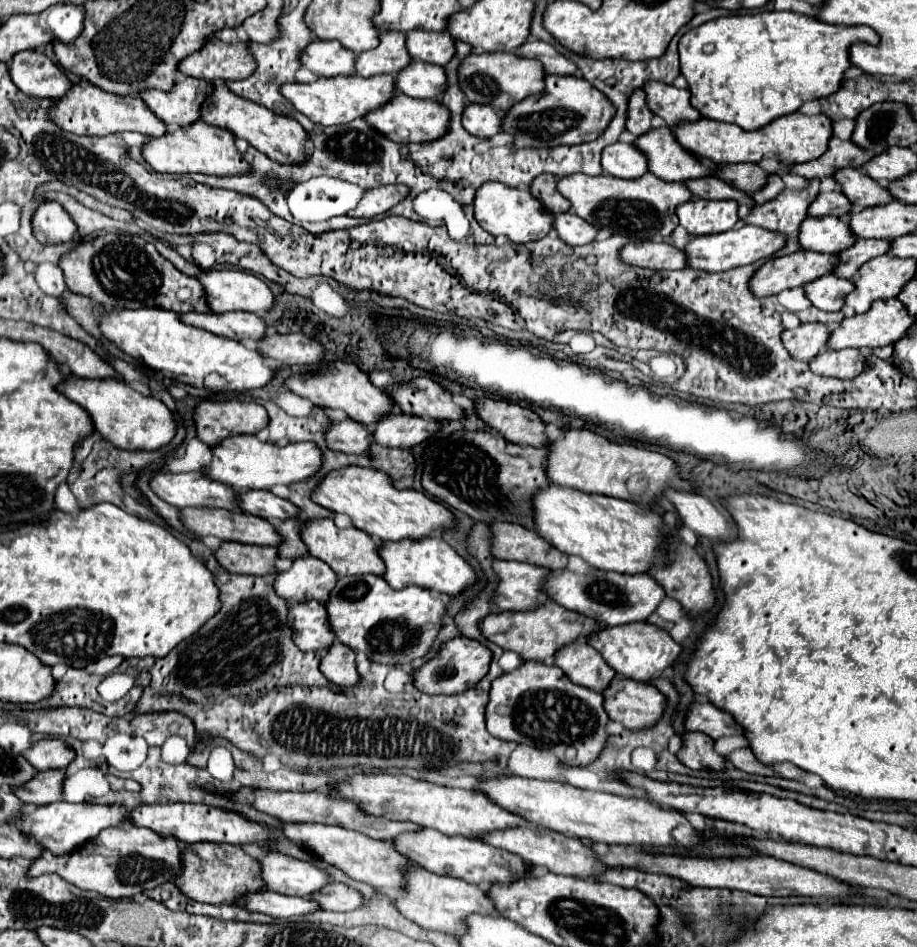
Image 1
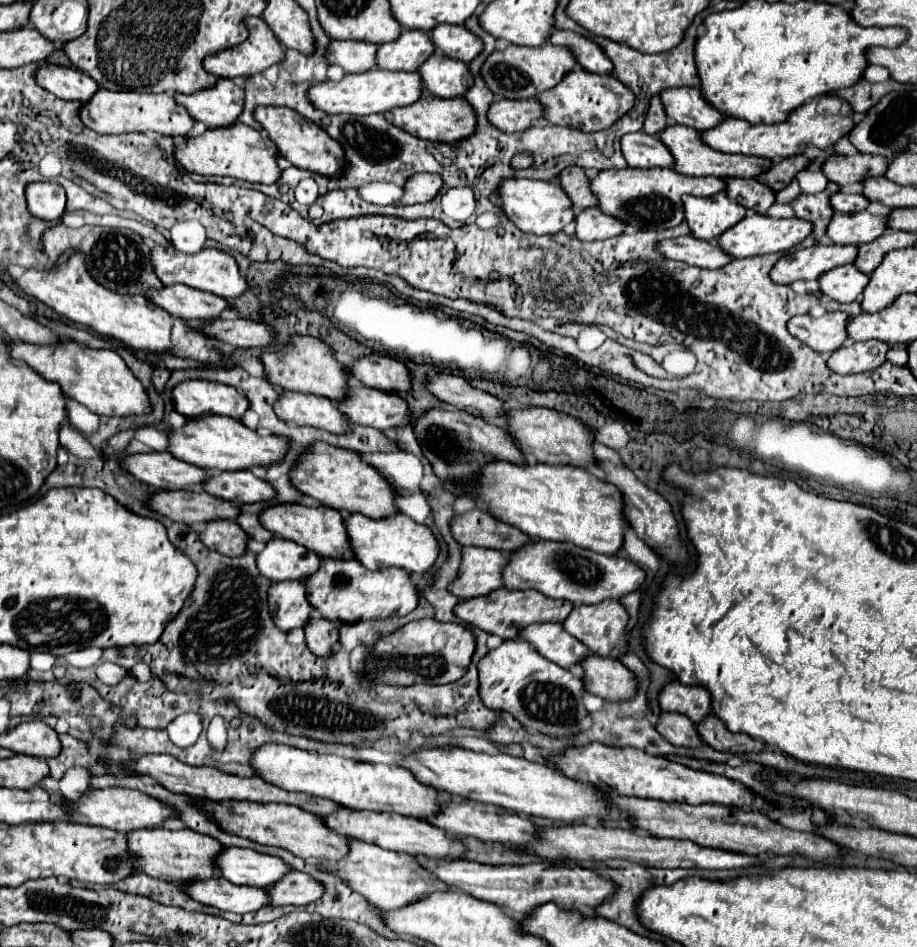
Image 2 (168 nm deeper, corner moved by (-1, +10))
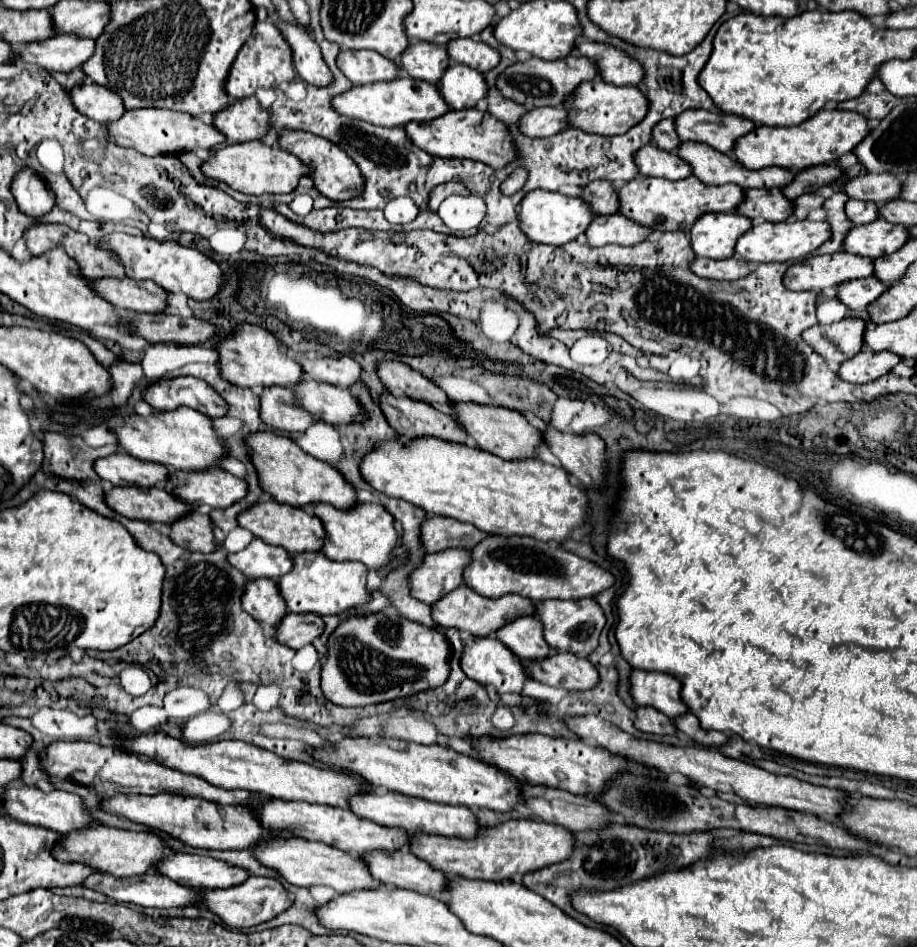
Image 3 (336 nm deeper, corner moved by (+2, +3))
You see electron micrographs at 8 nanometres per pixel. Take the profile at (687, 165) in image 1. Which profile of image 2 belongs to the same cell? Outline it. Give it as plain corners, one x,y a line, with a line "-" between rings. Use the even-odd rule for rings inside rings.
669,125
659,133
659,139
663,145
671,151
675,165
673,169
683,175
713,175
713,177
757,177
759,173
767,171
771,167
769,159
755,159
753,155
729,155
721,151
713,151
701,141
701,133
685,127
685,125

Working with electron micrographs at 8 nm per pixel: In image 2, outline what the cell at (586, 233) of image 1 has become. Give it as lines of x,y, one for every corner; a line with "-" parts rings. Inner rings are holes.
591,207
575,215
575,237
581,241
597,241
609,239
623,231
623,223
611,215
599,211
599,207

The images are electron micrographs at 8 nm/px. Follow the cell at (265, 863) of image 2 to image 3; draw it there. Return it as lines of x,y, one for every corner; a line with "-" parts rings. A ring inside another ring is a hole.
166,854
156,868
158,874
174,878
178,884
202,890
202,888
228,888
244,882
248,872
230,866
222,860
196,854

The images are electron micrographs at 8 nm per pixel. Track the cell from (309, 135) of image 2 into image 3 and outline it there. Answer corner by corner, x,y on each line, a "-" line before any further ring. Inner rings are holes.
284,130
280,134
280,148
298,156
304,164
312,166
312,180
318,192
322,192
326,198
334,200
334,202
344,202
350,198
356,198
362,194
364,190
364,176
360,174
360,168
356,166
356,162
352,162
352,158
348,158
348,154
344,154
342,148
338,148
336,144
328,142
326,138
314,136
310,132
294,132
294,130

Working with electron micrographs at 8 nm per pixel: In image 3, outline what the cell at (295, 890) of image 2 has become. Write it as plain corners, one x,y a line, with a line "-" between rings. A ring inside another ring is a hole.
250,876
240,886
230,886
224,890
204,890
204,910
210,910
218,918
222,918
222,922
230,928
250,928
250,926
268,922
276,914
284,912
290,904
292,902
288,898
288,892
274,878

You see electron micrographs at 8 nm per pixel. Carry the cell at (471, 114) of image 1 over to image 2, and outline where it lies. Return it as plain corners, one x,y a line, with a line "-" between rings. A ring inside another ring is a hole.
497,99
491,103
487,111
487,119
491,119
491,125
499,131
523,131
531,127
533,119
539,119
543,113
543,107
535,99
523,99
523,101
511,101
511,99

